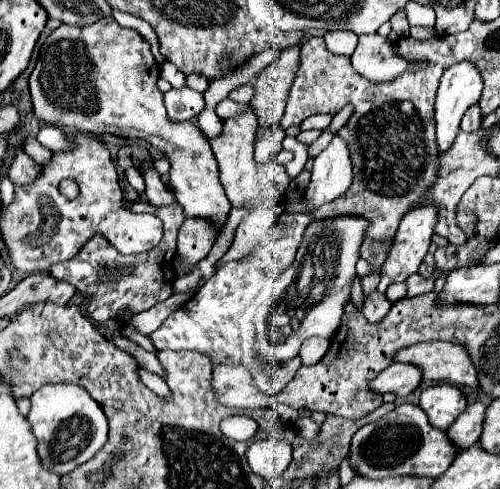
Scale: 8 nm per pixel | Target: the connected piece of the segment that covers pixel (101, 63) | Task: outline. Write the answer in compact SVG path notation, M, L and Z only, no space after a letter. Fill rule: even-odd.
M107 16L91 26L59 26L53 30L43 44L47 52L39 58L31 78L31 98L33 98L33 112L47 124L73 130L73 132L89 132L89 134L111 134L121 138L139 138L149 142L169 160L169 176L175 188L175 198L183 206L185 216L201 216L213 222L225 222L231 204L225 196L225 190L219 182L219 168L217 160L211 152L209 142L205 140L203 132L193 126L191 122L173 122L169 120L165 106L161 102L163 92L157 88L159 78L159 64L155 62L149 44L139 36L139 32L121 28L113 16Z

